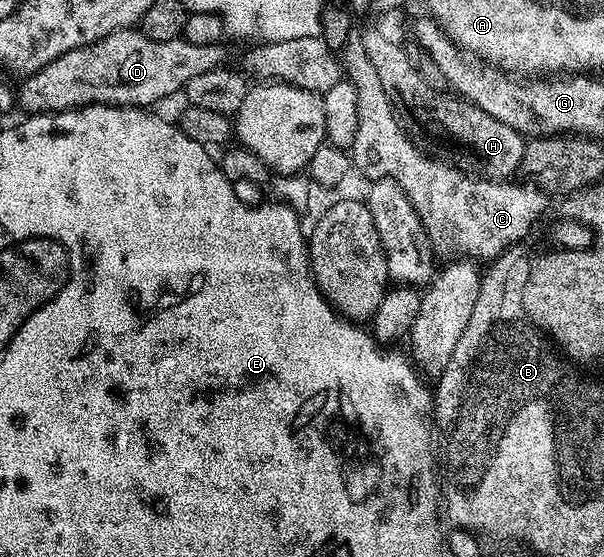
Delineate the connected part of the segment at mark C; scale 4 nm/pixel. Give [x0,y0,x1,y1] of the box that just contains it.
[347,54,546,262]

